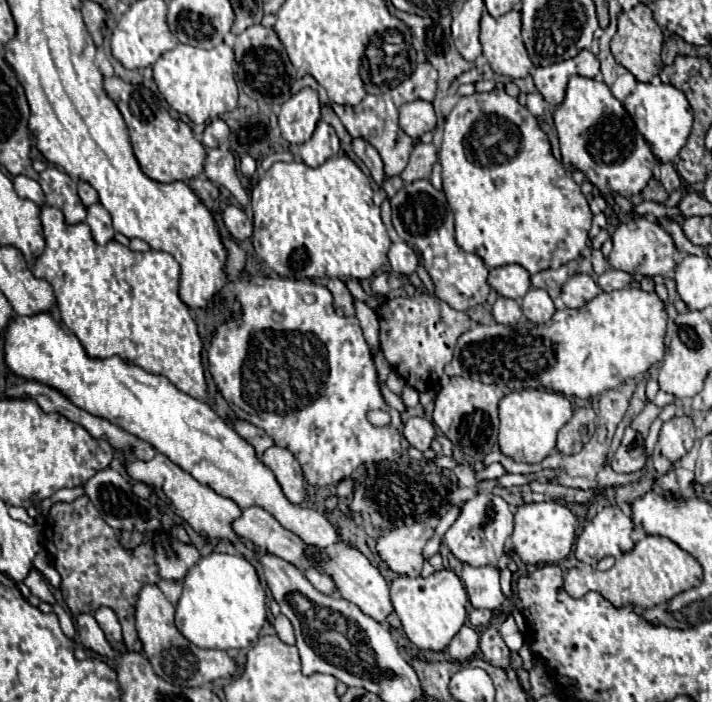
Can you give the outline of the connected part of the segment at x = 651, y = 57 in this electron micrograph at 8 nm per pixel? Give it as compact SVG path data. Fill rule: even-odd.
M638 4L630 12L624 12L622 18L618 16L618 32L610 42L610 50L612 50L612 56L616 58L616 62L622 64L628 72L632 72L638 82L650 82L664 68L664 64L660 60L662 30L654 22L648 6Z

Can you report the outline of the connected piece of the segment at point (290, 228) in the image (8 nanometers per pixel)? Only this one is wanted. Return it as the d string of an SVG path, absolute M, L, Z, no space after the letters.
M346 154L330 158L318 168L310 168L304 162L274 162L252 188L254 250L270 270L284 278L372 278L388 262L386 252L390 248L380 208L372 202L373 193L370 178Z

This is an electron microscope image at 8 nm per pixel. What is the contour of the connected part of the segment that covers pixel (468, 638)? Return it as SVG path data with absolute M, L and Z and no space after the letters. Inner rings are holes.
M464 626L448 646L448 654L456 662L468 662L478 650L478 634L474 628Z

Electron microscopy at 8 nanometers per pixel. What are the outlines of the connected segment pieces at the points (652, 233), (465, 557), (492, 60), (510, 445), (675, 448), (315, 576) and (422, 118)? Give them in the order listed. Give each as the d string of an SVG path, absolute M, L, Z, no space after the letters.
M636 216L628 222L620 222L618 228L612 234L614 248L610 252L610 266L614 270L624 270L630 274L642 274L642 276L668 276L676 266L676 254L678 248L672 240L672 236L658 224L648 220L646 216Z
M478 492L474 498L464 502L464 506L460 508L460 516L444 534L444 542L450 548L450 552L464 564L496 566L498 558L504 554L504 544L512 534L512 520L514 514L504 498L494 496L490 492Z
M486 10L480 20L480 44L492 70L510 78L524 78L532 62L520 36L520 12L510 10L500 18L492 18Z
M526 388L510 392L500 400L500 450L516 462L536 464L542 462L554 448L560 428L572 418L572 404L560 392Z
M674 416L664 422L658 444L668 460L680 460L696 440L696 426L690 416Z
M306 568L304 570L304 576L308 578L308 582L316 588L316 590L320 590L322 594L332 594L336 588L334 588L334 582L326 576L326 574L322 574L322 572L318 572L316 568Z
M412 100L400 106L400 128L416 140L424 132L434 130L436 126L436 114L430 102L426 100Z

